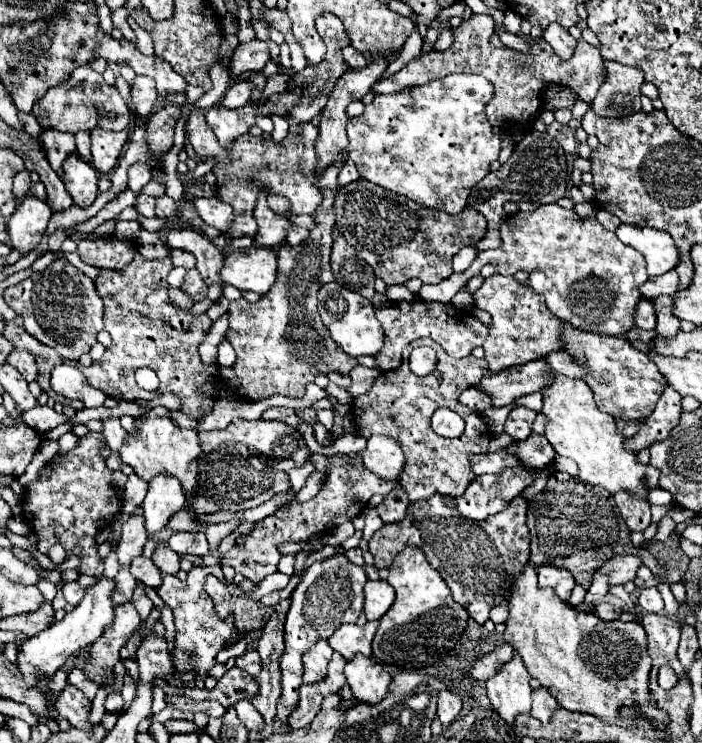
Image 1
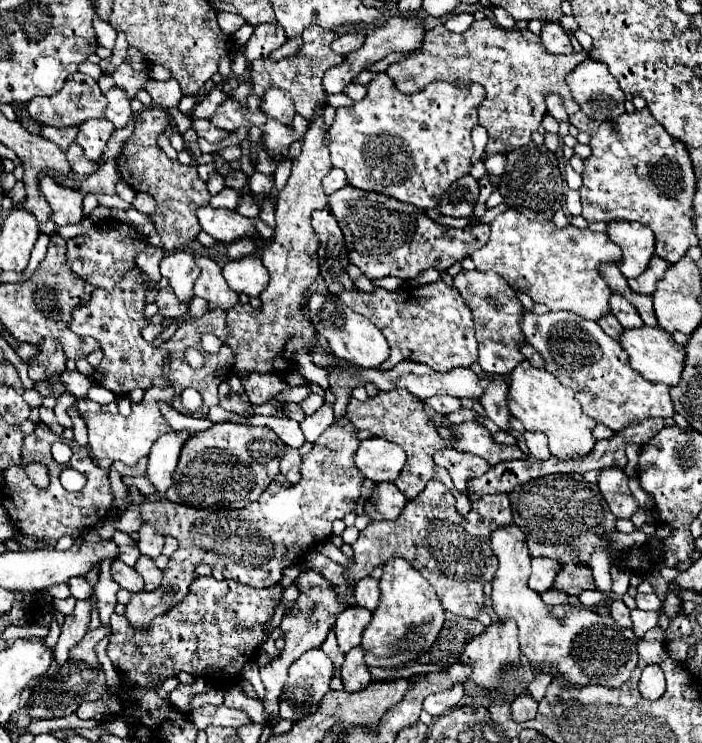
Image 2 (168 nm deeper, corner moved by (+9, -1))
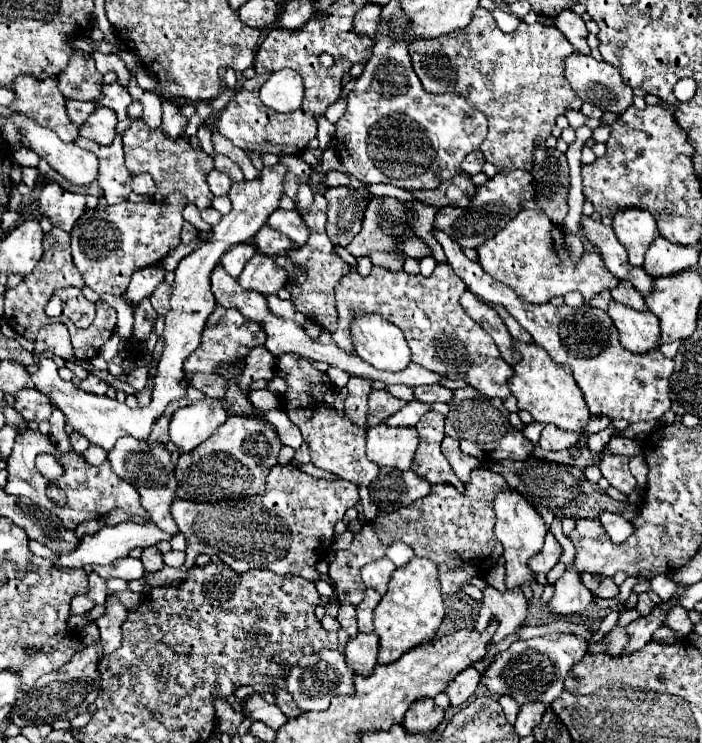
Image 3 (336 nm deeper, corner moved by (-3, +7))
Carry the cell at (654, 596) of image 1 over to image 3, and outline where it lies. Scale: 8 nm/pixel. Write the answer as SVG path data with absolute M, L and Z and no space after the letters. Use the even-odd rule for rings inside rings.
M660 574L660 576L652 578L652 588L654 588L654 592L656 592L664 602L672 600L672 598L676 596L676 590L680 590L680 586L682 586L682 584L674 582L674 580L672 580L670 576L666 576L666 574Z

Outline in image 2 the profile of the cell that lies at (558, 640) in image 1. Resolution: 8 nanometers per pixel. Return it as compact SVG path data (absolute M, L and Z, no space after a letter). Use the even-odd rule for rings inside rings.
M510 524L506 528L500 528L492 532L492 552L498 558L498 570L492 580L492 602L498 622L514 620L520 630L520 646L522 654L532 662L532 670L538 676L546 668L556 668L554 678L560 678L564 682L564 690L578 690L588 684L598 684L606 688L618 688L624 682L628 682L632 670L638 664L638 642L632 628L618 626L610 616L600 616L592 608L586 608L582 604L560 604L560 606L548 606L540 594L528 588L528 574L530 574L530 554L526 536L520 532L516 524Z

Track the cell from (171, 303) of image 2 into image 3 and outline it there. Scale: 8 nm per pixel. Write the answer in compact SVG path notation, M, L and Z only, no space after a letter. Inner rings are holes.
M162 282L150 296L150 304L154 306L154 310L164 316L168 312L168 302L170 302L170 294L172 294L172 286L168 286L166 282Z

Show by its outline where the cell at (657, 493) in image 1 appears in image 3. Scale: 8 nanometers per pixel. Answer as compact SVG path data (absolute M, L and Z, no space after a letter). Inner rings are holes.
M642 456L630 458L630 472L638 480L638 484L644 488L646 486L646 476L648 476L648 466L646 466L646 462L644 462Z

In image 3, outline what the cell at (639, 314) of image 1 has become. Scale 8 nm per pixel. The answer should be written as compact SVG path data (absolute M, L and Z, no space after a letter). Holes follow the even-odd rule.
M618 282L618 286L612 290L612 298L634 310L646 310L644 296L640 296L640 292L634 286L630 286L630 282Z

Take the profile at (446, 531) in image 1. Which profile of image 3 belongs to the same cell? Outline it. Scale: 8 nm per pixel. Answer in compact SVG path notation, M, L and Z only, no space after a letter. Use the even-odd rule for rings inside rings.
M476 468L472 470L472 478L466 482L466 494L460 494L452 484L436 484L426 498L420 498L410 506L392 514L380 512L374 520L364 524L360 534L354 534L350 548L334 552L328 572L336 582L340 602L362 602L366 586L360 578L360 568L376 558L382 558L386 548L396 540L406 542L418 558L428 558L436 564L440 588L444 594L458 594L472 576L482 576L492 560L498 560L502 554L502 546L494 536L492 502L496 494L506 486L508 484L502 474Z

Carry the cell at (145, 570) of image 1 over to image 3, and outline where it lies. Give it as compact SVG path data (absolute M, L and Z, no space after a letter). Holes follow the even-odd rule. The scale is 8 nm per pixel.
M130 556L120 558L120 560L116 560L116 562L108 564L108 566L92 566L92 568L104 580L108 580L108 578L122 578L122 580L130 582L130 580L138 580L138 578L144 576L142 562L136 560L136 558L130 558Z

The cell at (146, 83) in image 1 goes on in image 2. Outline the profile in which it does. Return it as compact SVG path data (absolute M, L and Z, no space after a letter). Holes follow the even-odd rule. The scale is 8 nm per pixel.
M114 86L108 92L104 92L104 96L108 98L108 108L106 108L106 118L116 126L116 128L124 128L128 126L128 122L134 118L134 112L130 108L130 98L126 96L126 90Z

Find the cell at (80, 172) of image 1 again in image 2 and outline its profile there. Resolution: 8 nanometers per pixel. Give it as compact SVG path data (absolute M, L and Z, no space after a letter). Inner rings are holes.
M44 174L40 178L40 188L42 196L48 200L52 206L52 220L58 226L68 226L68 224L78 224L82 220L82 192L62 186L54 180L52 174Z

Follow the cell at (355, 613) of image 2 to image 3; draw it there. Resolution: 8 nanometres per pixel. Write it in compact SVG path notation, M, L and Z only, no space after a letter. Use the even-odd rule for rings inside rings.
M366 588L366 596L364 600L358 604L356 612L358 612L358 630L360 632L372 632L374 626L372 626L372 612L376 608L376 604L380 602L380 594L376 594L376 590L372 588Z

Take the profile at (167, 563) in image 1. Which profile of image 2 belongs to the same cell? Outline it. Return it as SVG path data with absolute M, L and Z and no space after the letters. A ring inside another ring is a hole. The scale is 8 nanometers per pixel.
M142 526L140 532L138 532L138 548L144 556L156 560L160 554L162 554L162 548L164 548L164 536L158 534L152 526Z

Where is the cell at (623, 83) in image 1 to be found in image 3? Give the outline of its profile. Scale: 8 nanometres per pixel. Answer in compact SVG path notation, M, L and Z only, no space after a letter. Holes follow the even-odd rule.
M574 52L564 60L564 78L570 82L580 100L598 106L602 112L622 114L632 104L632 88L624 84L620 72L608 62L596 62L592 56L582 56Z

